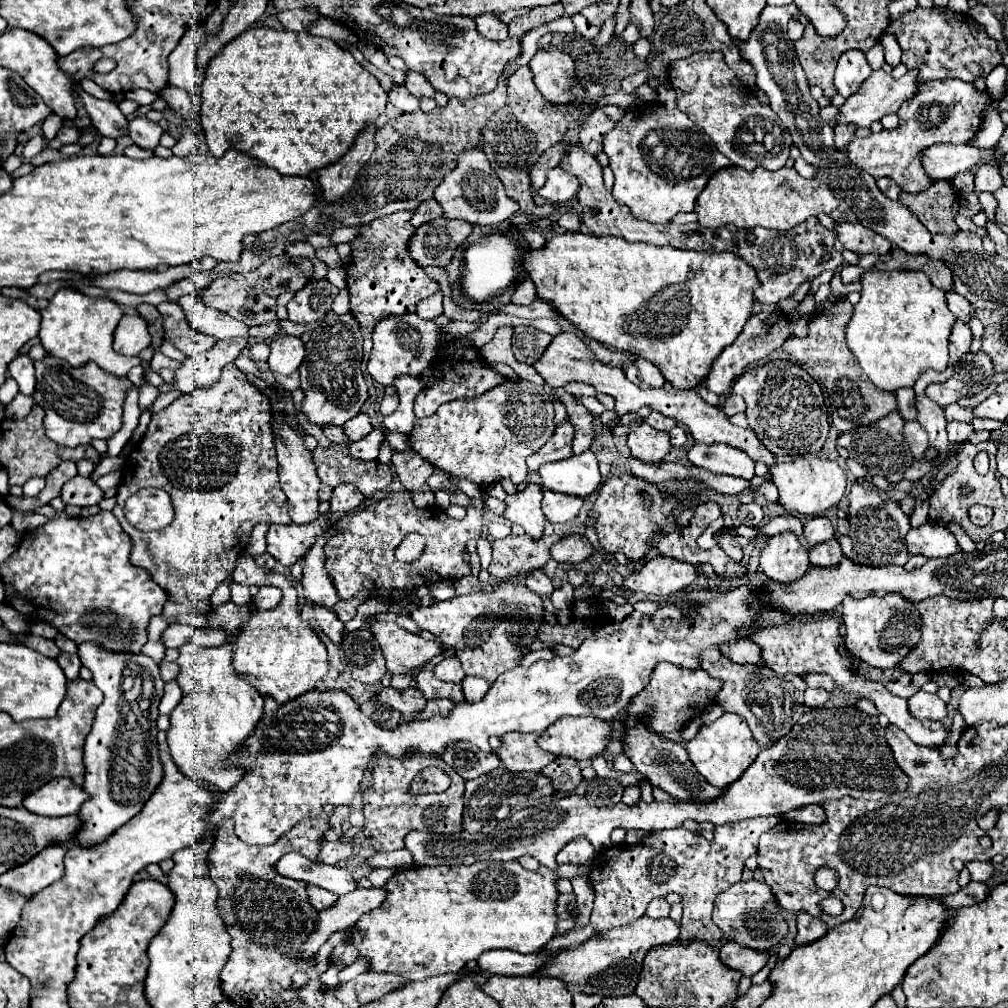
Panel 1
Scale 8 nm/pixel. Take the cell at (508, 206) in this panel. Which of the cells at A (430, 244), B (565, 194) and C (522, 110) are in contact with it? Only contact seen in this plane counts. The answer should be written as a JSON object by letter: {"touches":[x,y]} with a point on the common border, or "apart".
{"A":{"touches":[459,219]},"B":"apart","C":{"touches":[500,180]}}

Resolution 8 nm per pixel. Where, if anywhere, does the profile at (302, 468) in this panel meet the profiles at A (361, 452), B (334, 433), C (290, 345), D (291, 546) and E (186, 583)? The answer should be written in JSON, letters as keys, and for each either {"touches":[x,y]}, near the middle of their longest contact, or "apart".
{"A":"apart","B":"apart","C":"apart","D":{"touches":[305,523]},"E":{"touches":[279,481]}}

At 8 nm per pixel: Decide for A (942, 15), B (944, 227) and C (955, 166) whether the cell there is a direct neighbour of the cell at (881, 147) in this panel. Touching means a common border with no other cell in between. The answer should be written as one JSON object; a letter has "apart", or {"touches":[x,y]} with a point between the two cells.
{"A":{"touches":[946,79]},"B":{"touches":[920,191]},"C":{"touches":[930,147]}}

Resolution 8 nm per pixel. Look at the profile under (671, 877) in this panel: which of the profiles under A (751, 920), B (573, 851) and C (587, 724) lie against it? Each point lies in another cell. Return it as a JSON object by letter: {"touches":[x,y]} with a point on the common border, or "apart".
{"A":{"touches":[713,908]},"B":{"touches":[592,859]},"C":"apart"}

